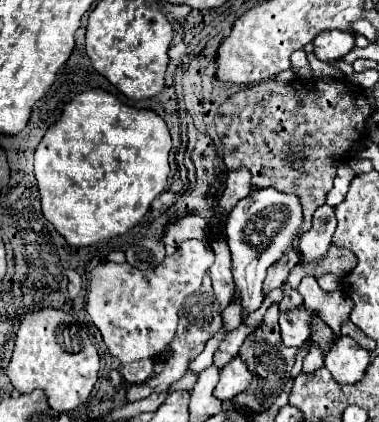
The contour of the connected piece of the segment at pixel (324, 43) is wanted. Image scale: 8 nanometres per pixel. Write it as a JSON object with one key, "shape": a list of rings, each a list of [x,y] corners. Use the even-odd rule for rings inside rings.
{"shape":[[[321,31],[313,41],[315,57],[319,61],[339,61],[355,47],[355,35],[347,31]]]}

